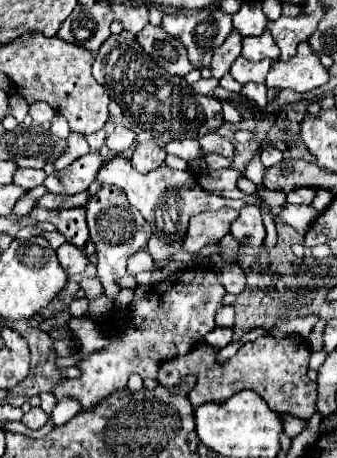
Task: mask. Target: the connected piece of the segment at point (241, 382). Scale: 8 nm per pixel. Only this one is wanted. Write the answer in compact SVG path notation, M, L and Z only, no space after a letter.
M302 336L258 338L256 342L244 344L238 354L224 364L218 364L218 348L202 344L182 358L164 362L158 372L158 382L166 388L178 388L186 376L196 376L196 386L188 394L194 408L212 400L226 400L240 390L254 390L274 412L284 412L308 420L314 414L316 404L316 384L306 376L308 360L310 346Z

